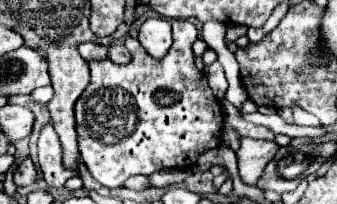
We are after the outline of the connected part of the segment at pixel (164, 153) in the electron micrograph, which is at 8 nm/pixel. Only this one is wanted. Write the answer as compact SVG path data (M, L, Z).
M175 20L173 46L165 58L151 58L141 48L139 40L127 38L125 46L131 52L131 62L117 66L111 60L89 62L91 82L75 104L79 154L91 176L107 188L119 188L129 176L153 174L167 168L191 168L197 156L221 144L219 134L223 114L219 102L211 96L205 74L195 68L191 44L197 40L197 28L189 20Z

